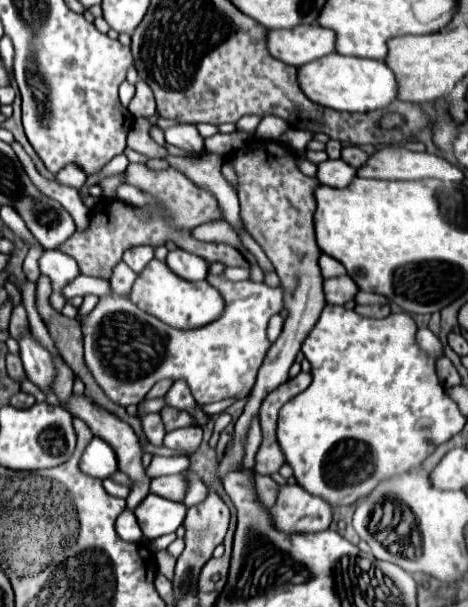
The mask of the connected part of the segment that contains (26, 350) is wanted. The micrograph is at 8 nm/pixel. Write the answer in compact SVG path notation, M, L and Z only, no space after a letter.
M31 334L23 336L19 340L21 346L21 360L23 360L23 368L27 378L43 392L53 392L53 382L57 376L57 368L53 364L53 356L35 342L35 338Z

